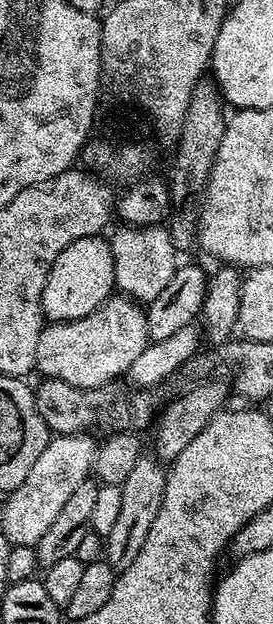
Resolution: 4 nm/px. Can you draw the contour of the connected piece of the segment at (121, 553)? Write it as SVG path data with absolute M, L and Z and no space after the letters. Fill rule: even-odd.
M141 456L119 488L122 492L122 504L118 511L118 520L114 528L103 539L103 557L119 572L134 564L134 556L142 552L142 544L146 544L146 536L150 533L150 524L154 524L154 516L158 516L158 508L162 506L162 492L166 470L155 457Z

